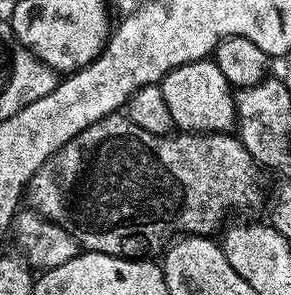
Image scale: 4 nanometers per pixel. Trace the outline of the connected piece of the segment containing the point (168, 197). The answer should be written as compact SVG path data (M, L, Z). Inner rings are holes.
M115 114L92 122L88 130L80 130L76 138L56 150L30 179L24 200L33 211L68 230L87 252L150 258L161 253L175 238L213 237L223 227L222 219L233 208L238 212L250 212L260 207L262 192L258 189L258 172L259 165L254 163L248 150L244 150L237 135L204 132L157 136L140 130L140 126L126 115Z

